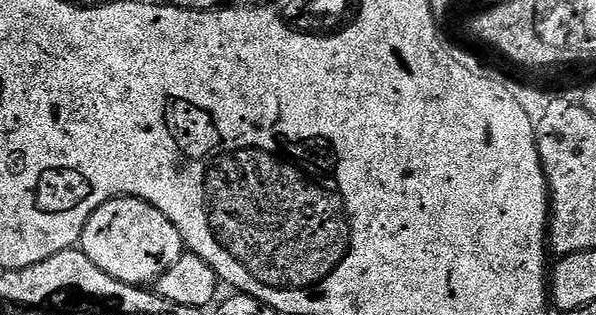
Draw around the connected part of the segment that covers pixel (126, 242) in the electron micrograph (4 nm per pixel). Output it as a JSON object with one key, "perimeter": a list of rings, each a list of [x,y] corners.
{"perimeter":[[[114,197],[92,212],[80,233],[78,245],[90,263],[106,275],[127,285],[144,287],[178,263],[176,241],[179,237],[174,223],[170,223],[158,207],[137,197]]]}

